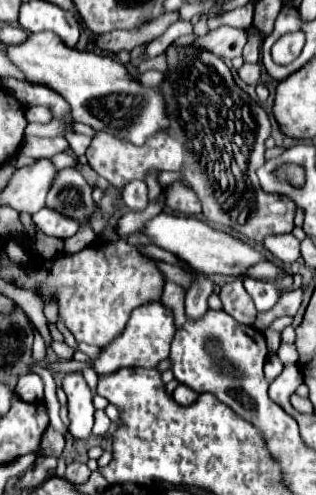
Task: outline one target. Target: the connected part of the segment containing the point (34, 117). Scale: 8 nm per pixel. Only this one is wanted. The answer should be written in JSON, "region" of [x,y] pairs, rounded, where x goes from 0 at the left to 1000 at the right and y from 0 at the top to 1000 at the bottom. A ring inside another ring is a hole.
{"region":[[[101,214],[101,218],[82,222],[82,238],[95,246],[133,246],[133,251],[146,251],[146,246],[165,242],[165,226],[158,226],[152,214]]]}

